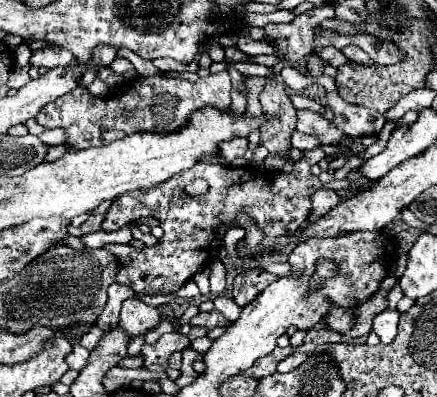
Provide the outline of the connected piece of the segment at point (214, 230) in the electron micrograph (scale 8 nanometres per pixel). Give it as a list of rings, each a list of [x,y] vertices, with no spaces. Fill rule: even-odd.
[[[313,148],[303,152],[301,160],[297,160],[291,172],[269,172],[263,168],[253,166],[221,166],[199,162],[195,170],[187,170],[187,174],[177,174],[175,184],[167,180],[163,186],[155,190],[135,190],[135,194],[123,194],[123,198],[115,198],[109,212],[105,214],[103,232],[115,232],[123,228],[127,222],[135,222],[141,218],[155,218],[157,222],[165,222],[165,234],[153,246],[135,248],[129,244],[107,244],[103,246],[109,250],[117,262],[117,278],[115,282],[121,286],[129,286],[137,294],[145,296],[159,296],[159,294],[173,294],[177,292],[187,280],[191,280],[201,266],[207,264],[211,256],[215,256],[223,236],[229,228],[235,228],[235,218],[245,212],[249,218],[257,222],[257,228],[263,232],[263,240],[259,242],[259,254],[271,256],[277,246],[291,238],[301,224],[305,222],[311,202],[309,194],[321,188],[321,180],[311,172],[311,166],[325,158],[323,148]],[[195,178],[205,178],[209,184],[207,194],[203,196],[187,196],[183,188],[187,182]]]

